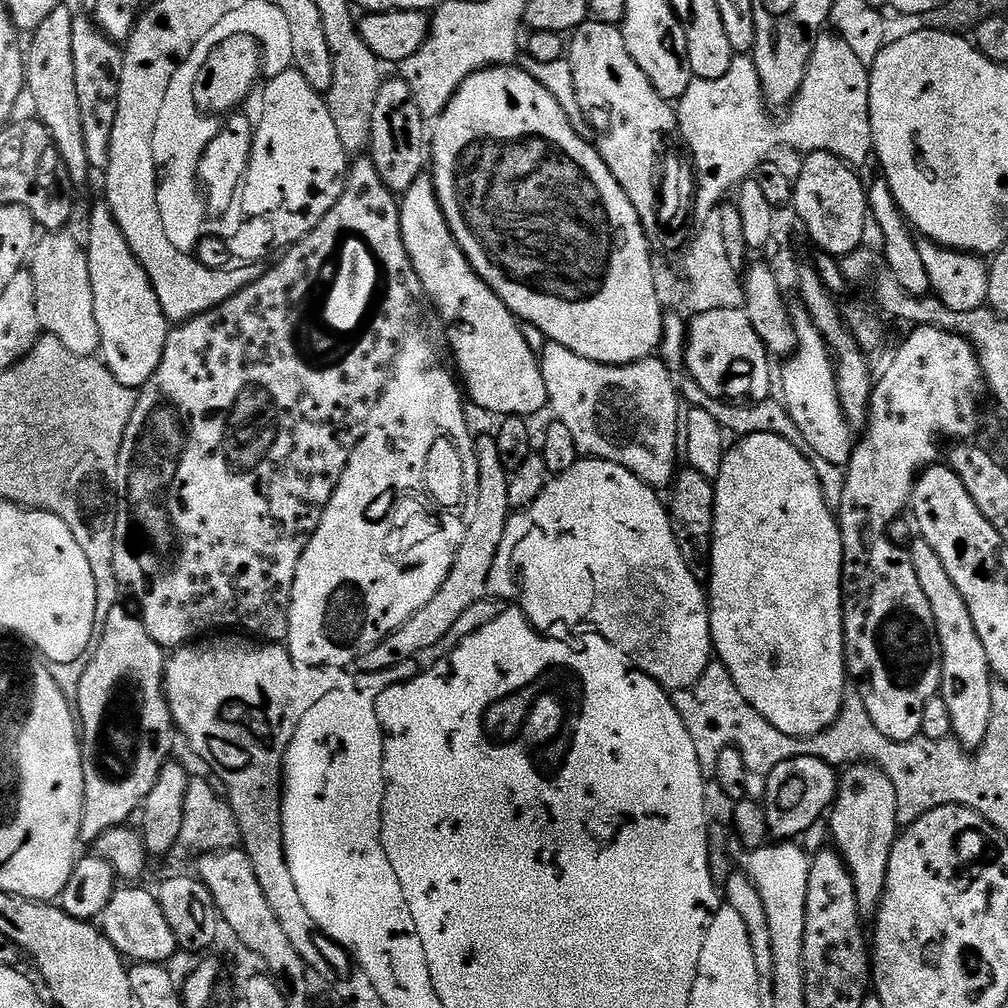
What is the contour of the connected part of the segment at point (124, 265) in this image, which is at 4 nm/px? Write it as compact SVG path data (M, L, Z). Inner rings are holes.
M102 200L90 212L86 254L90 266L91 290L94 291L101 357L118 382L127 388L143 389L161 364L170 322L158 302L157 292L145 268L130 250L121 227L113 218L113 212Z

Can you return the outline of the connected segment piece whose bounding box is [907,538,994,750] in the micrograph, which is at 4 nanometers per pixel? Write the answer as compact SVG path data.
M916 538L907 549L907 554L914 566L914 574L918 574L918 586L922 586L922 594L926 594L930 610L934 610L942 658L942 678L938 695L950 710L952 736L961 748L978 749L990 730L994 683L986 649L982 647L982 638L978 638L978 630L974 630L974 618L970 618L970 610L966 610L962 594L958 594L958 586L954 586L950 574L946 574L946 566L942 566L942 558L938 558L934 546L930 546L930 542L922 538Z

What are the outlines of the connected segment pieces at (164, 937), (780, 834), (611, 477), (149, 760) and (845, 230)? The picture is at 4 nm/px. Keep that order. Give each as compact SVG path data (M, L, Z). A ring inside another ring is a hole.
M120 886L112 893L102 913L103 934L125 961L167 965L168 959L178 952L174 930L170 930L170 922L166 922L166 914L162 914L159 899L153 893L151 896L146 889L136 887L140 886Z
M813 756L790 758L774 766L765 779L762 797L769 833L780 842L792 842L802 837L836 803L837 783L837 769Z
M595 458L577 460L574 466L570 466L570 470L553 475L542 492L538 494L538 498L528 508L513 511L509 515L506 534L502 534L502 546L498 546L498 554L490 570L488 596L512 602L515 601L512 599L516 596L516 586L520 586L519 603L524 609L525 616L537 632L546 634L547 644L562 646L571 649L577 655L583 655L583 651L588 648L591 641L601 640L601 643L608 644L612 651L623 657L626 666L645 672L652 680L657 680L661 688L671 690L673 693L693 688L702 678L706 666L714 660L708 593L702 581L690 570L690 566L686 566L686 558L682 558L682 550L678 550L678 542L674 538L672 529L672 518L665 501L664 504L660 501L660 496L661 493L657 489L651 488L649 484L644 484L637 476L630 474L626 466L618 466L614 462ZM556 536L560 536L564 544L574 544L574 548L568 546L570 550L566 550L564 554L560 552L556 558L552 558L552 540L556 540Z
M124 606L110 610L110 618L106 618L102 625L98 643L78 684L78 698L74 702L78 724L82 729L84 754L84 813L80 823L81 841L95 842L111 828L127 825L130 814L141 811L150 790L154 790L154 782L158 782L162 766L169 763L171 756L168 755L172 752L172 743L178 740L178 732L172 722L168 697L164 695L165 663L165 649L161 648L158 642L154 642L154 638L150 638L139 615L132 613L131 616Z
M809 152L803 157L804 165L800 173L794 176L794 191L792 193L792 204L808 231L808 236L817 244L821 253L828 253L835 258L842 256L851 257L856 249L865 243L864 231L870 226L870 213L866 184L856 177L857 169L851 164L845 164L829 152Z

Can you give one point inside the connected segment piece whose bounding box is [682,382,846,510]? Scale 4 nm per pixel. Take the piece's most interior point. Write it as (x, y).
(742, 418)

